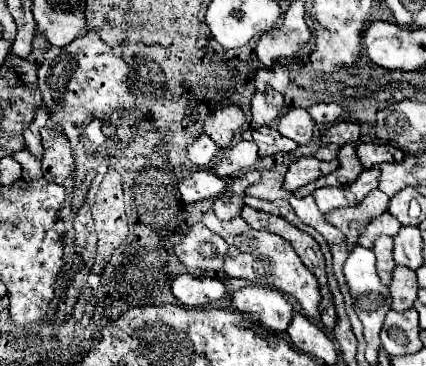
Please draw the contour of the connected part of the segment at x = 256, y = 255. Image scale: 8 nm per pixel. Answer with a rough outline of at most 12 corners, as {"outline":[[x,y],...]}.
{"outline":[[242,217],[202,223],[228,243],[224,273],[292,295],[318,319],[320,291],[288,241]]}

